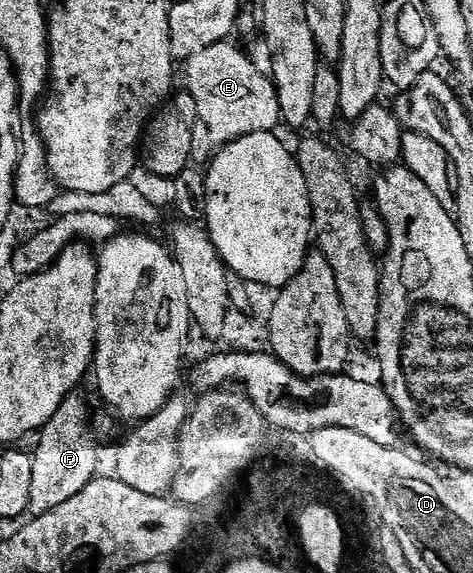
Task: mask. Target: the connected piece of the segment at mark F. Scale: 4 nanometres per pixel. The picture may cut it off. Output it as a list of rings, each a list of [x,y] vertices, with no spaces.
[[[77,391],[69,394],[68,399],[59,407],[59,411],[55,411],[51,419],[47,419],[47,423],[39,430],[39,436],[36,438],[37,449],[32,450],[35,467],[29,504],[29,513],[33,517],[41,517],[45,513],[55,511],[55,507],[79,495],[79,491],[83,491],[83,487],[87,487],[87,483],[91,483],[94,477],[98,476],[98,438],[91,428],[89,405],[79,394]]]

